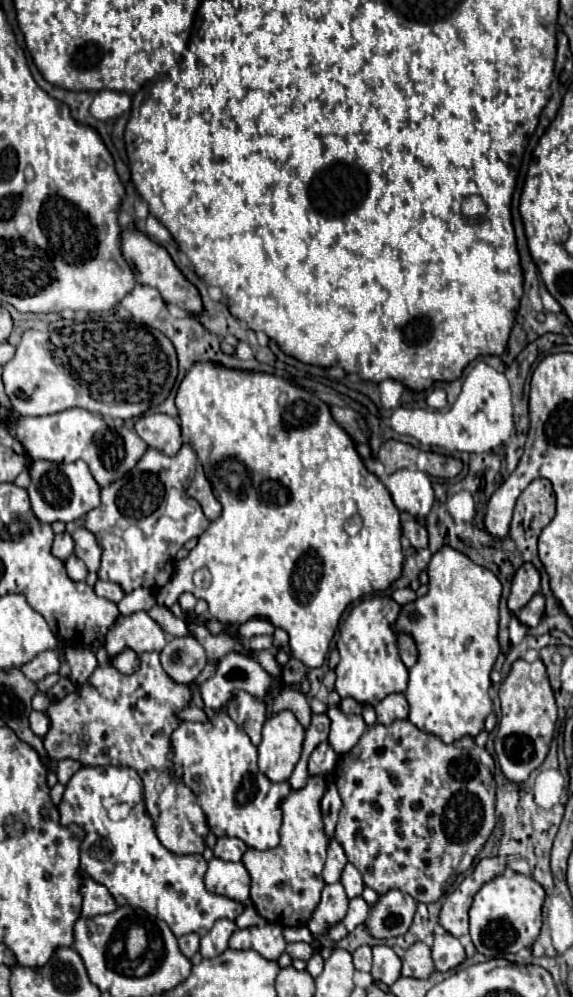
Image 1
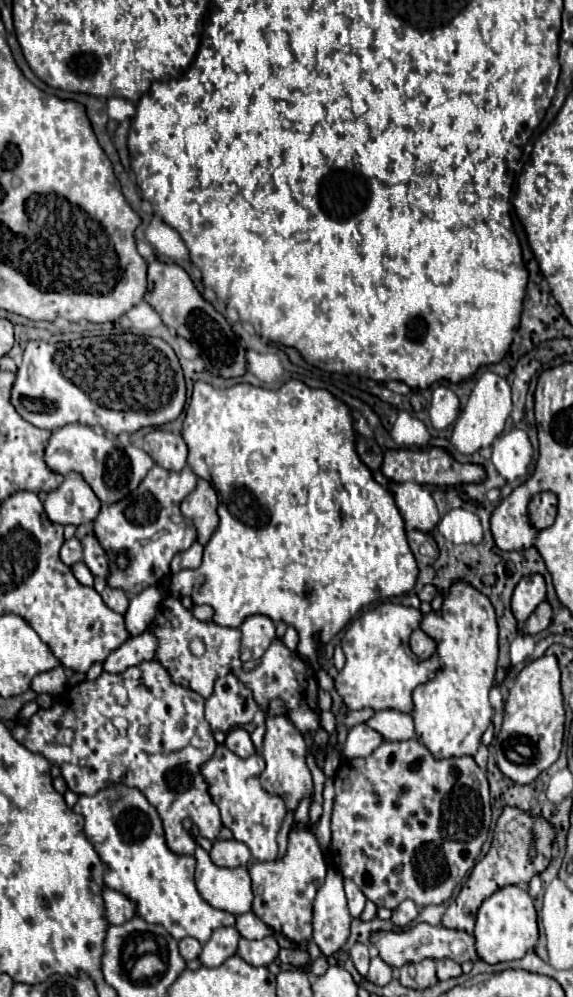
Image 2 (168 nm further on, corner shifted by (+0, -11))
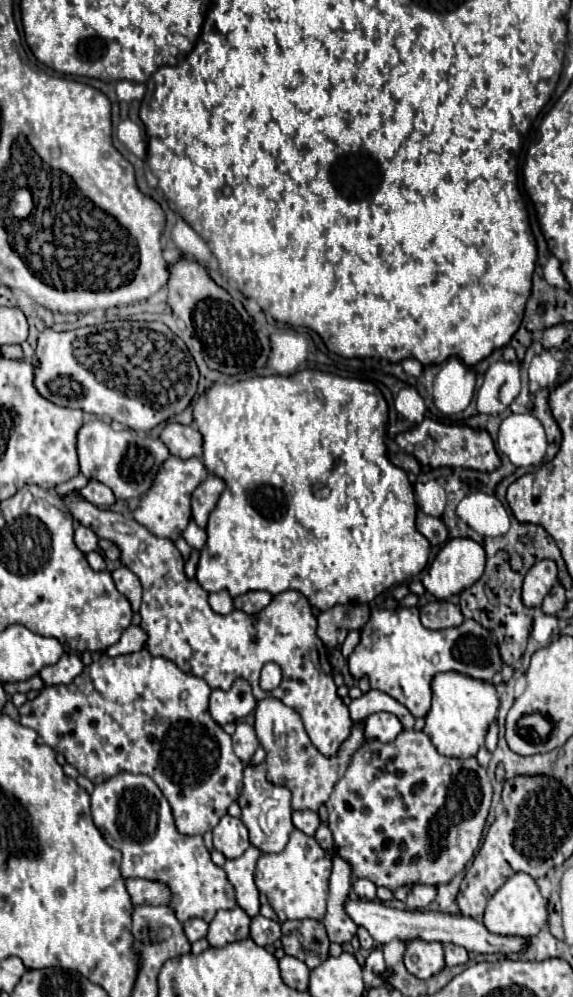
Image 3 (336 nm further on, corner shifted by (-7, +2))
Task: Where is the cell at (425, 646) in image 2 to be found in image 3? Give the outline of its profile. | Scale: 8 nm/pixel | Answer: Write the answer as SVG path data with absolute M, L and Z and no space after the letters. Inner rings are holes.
M433 601L421 607L421 623L433 631L447 629L447 627L459 627L463 619L465 617L461 617L459 607L447 601Z

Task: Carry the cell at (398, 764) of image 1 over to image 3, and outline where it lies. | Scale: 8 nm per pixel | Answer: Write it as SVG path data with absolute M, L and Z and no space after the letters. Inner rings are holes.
M401 731L393 741L365 741L353 755L343 779L335 785L327 809L329 827L339 857L351 863L353 877L365 877L377 887L391 891L403 885L443 885L461 873L481 843L483 827L491 807L491 781L475 757L455 759L441 755L423 731ZM401 797L409 805L411 817L399 819L391 813L393 801Z

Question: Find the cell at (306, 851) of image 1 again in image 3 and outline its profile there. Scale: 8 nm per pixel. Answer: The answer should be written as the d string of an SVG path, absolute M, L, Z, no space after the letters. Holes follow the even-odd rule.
M293 829L287 847L281 853L263 855L257 861L255 885L267 895L269 905L277 913L279 921L289 919L317 919L321 921L327 905L327 877L331 873L331 859L327 851L315 841L315 837Z

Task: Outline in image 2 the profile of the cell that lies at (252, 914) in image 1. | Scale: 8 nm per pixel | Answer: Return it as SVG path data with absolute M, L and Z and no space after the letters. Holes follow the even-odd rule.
M254 912L238 914L236 916L236 928L248 940L260 940L260 938L266 938L272 934L272 930Z

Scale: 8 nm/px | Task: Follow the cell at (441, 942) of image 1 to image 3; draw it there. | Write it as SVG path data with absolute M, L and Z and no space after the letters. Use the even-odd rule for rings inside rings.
M445 943L443 945L445 949L445 963L447 967L455 967L455 965L463 965L467 963L467 951L463 947L457 947L457 945L451 945L451 943Z

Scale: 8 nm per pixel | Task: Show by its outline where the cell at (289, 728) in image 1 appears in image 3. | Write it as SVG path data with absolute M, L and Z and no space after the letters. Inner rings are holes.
M279 699L259 701L259 705L255 709L255 731L257 731L259 743L267 751L265 767L267 767L269 781L275 785L285 785L293 793L293 809L313 809L313 811L317 811L319 805L329 799L335 783L343 777L343 773L351 761L351 753L355 753L355 749L365 741L363 723L355 725L351 731L351 737L343 743L341 755L337 755L333 759L323 757L311 743L311 739L307 737L299 713L295 709L283 705ZM279 749L287 751L287 761L281 761L281 757L277 755Z

